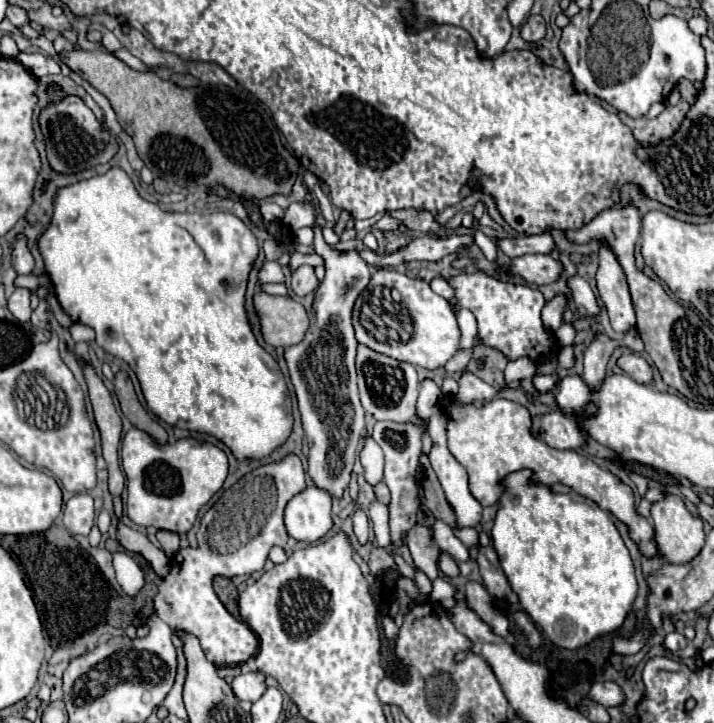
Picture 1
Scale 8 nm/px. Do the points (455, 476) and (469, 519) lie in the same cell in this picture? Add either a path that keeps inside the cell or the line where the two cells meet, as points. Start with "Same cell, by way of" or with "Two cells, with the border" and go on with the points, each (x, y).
Same cell, by way of (462, 498)

